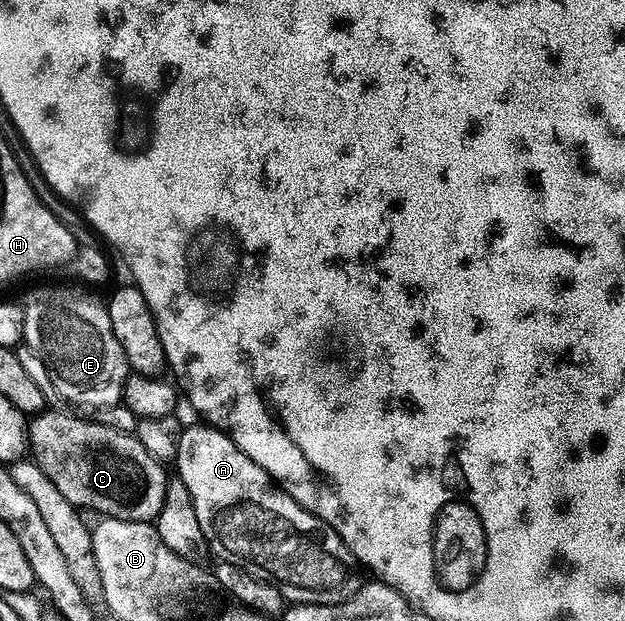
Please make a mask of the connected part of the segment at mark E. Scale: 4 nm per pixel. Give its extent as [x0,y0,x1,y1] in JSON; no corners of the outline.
[23,287,129,410]

